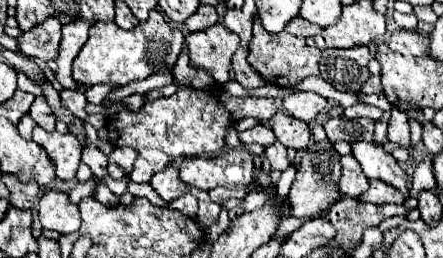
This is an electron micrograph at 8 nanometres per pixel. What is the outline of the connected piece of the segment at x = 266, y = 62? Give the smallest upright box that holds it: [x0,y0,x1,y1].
[248,17,322,87]

